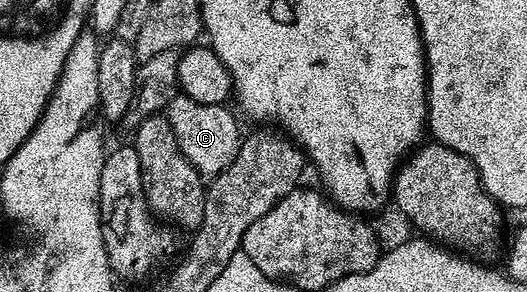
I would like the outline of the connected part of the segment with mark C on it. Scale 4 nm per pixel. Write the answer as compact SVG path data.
M182 93L176 94L166 108L166 114L170 121L170 129L174 129L174 137L178 137L178 145L201 175L203 171L217 171L219 175L234 161L242 142L242 130L236 124L234 116L228 112L225 104L198 105L198 101L190 101Z

